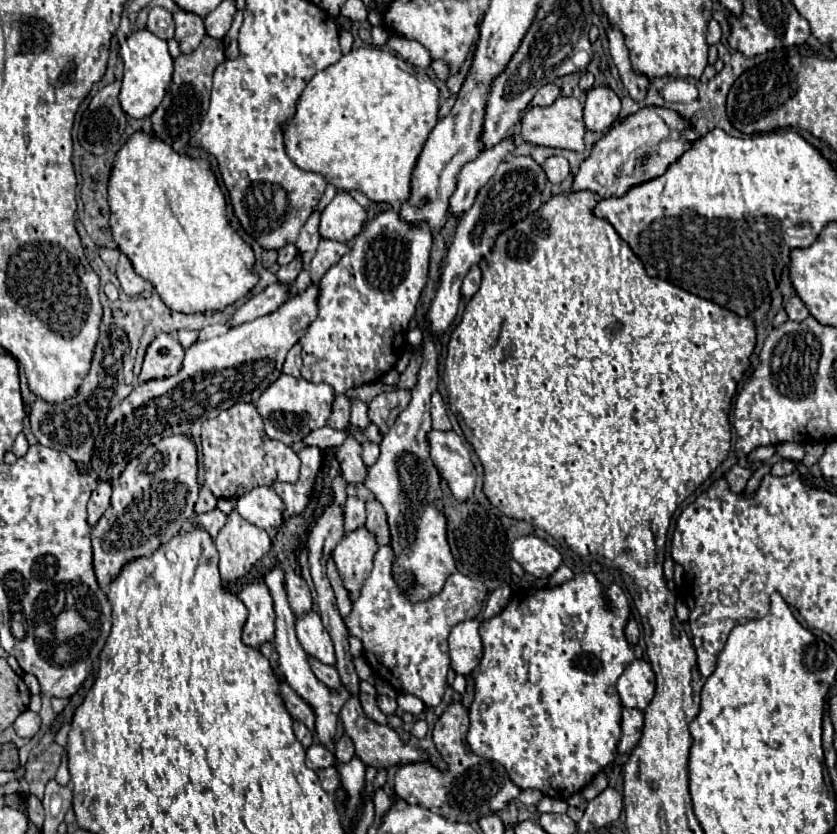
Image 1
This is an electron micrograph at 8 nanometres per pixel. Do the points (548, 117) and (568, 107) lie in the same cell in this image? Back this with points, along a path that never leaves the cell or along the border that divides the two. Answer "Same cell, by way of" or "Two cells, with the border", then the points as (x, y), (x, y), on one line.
Same cell, by way of (558, 108)

